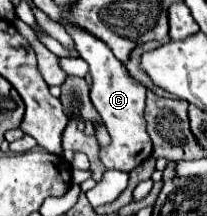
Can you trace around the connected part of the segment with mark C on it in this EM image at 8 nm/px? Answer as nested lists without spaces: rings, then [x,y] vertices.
[[[63,23],[65,29],[69,31],[69,35],[75,41],[77,51],[81,53],[81,57],[89,63],[89,71],[93,77],[91,83],[91,103],[95,105],[103,125],[109,131],[109,145],[107,147],[99,147],[99,161],[107,167],[107,169],[121,169],[121,171],[133,171],[141,161],[145,161],[151,155],[151,141],[145,129],[145,119],[143,119],[143,107],[145,107],[145,87],[137,85],[131,81],[131,77],[127,75],[123,63],[119,63],[111,49],[103,43],[97,41],[95,37],[89,37],[89,33],[85,33],[83,29],[77,29],[75,25]]]

